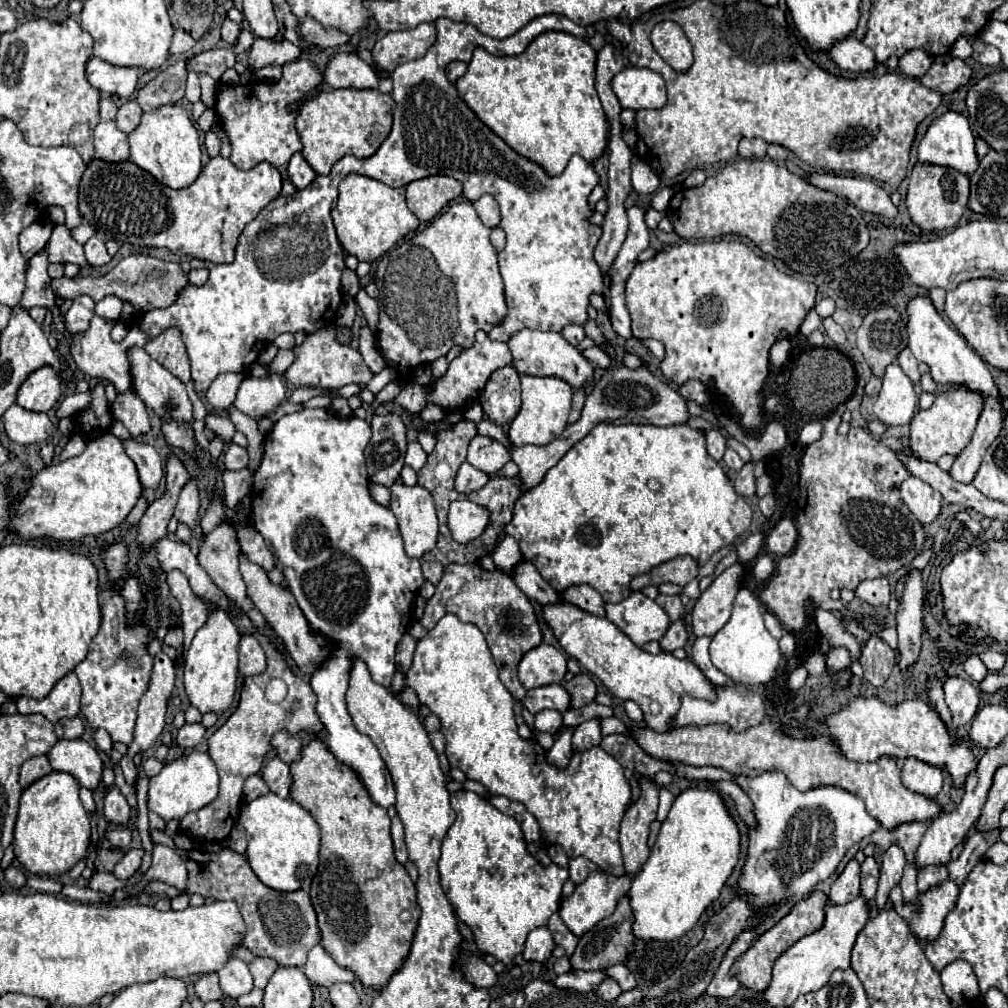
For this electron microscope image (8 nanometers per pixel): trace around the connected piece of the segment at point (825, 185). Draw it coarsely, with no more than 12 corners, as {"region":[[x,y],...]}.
{"region":[[809,173],[819,189],[849,199],[861,211],[895,217],[887,191],[867,177]]}

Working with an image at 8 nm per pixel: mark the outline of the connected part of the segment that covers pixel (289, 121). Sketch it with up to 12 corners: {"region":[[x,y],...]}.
{"region":[[309,59],[279,81],[219,83],[231,163],[287,165],[303,149],[299,105],[323,73]]}

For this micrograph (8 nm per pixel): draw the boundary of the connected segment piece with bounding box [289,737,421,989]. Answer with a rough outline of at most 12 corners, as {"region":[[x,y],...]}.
{"region":[[319,737],[291,799],[321,829],[321,945],[381,989],[409,953],[415,885],[387,809]]}

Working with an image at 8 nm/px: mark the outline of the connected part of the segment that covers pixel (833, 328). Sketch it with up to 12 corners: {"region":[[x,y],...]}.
{"region":[[823,319],[825,333],[837,343],[847,341],[845,331],[831,319]]}

